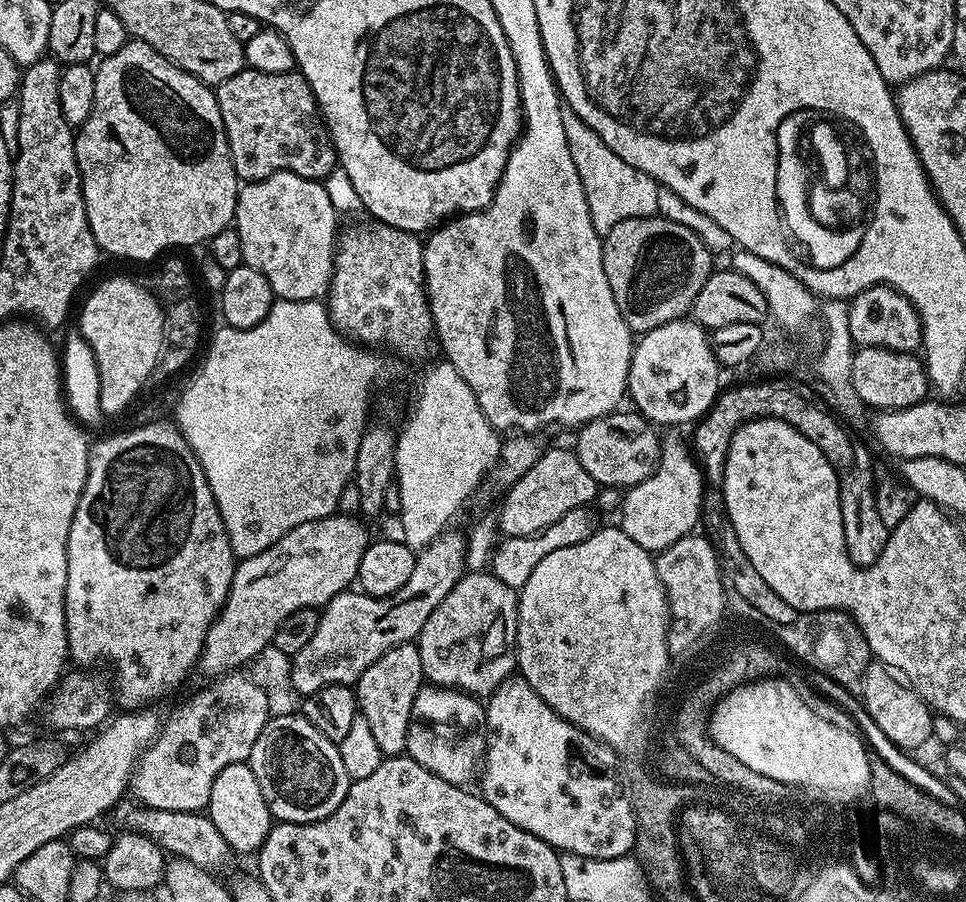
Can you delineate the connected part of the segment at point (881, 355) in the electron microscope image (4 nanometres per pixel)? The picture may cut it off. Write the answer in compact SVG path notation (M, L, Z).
M856 348L852 354L850 378L860 403L872 410L902 410L920 404L930 396L924 361L919 355L910 352L895 352L889 348Z

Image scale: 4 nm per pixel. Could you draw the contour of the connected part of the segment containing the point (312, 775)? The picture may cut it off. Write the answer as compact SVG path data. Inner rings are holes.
M303 714L273 715L254 742L250 763L268 809L285 824L309 824L326 818L338 810L348 793L350 781L338 745L318 734Z

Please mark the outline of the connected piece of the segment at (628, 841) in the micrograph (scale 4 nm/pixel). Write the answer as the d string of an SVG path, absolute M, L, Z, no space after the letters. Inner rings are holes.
M509 678L492 691L491 696L486 700L486 711L488 713L488 739L484 750L484 759L482 761L482 771L478 776L479 791L482 793L486 803L494 806L494 810L498 810L498 814L502 814L502 818L506 818L510 822L514 822L514 826L518 826L522 830L526 830L530 834L534 834L542 842L546 842L552 848L560 852L569 852L570 854L578 854L586 858L594 858L595 860L609 860L610 858L618 858L624 855L626 850L633 848L636 842L636 820L635 812L632 809L629 797L626 795L625 789L620 789L621 781L614 776L612 779L604 779L603 775L594 776L588 769L585 769L580 761L574 761L571 757L573 753L583 755L591 755L594 750L593 737L583 732L581 728L575 728L566 718L559 716L557 712L550 706L546 706L546 702L542 702L542 698L538 698L538 694L532 687L522 678Z

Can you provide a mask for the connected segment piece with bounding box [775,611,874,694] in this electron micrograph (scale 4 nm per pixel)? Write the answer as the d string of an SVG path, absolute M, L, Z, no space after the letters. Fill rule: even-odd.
M813 612L807 618L797 619L794 624L779 625L775 632L777 638L785 644L783 647L796 660L798 658L802 663L809 664L809 669L829 676L853 694L859 693L866 670L873 663L874 657L862 630L848 613Z

